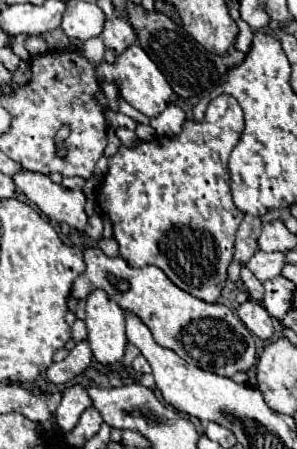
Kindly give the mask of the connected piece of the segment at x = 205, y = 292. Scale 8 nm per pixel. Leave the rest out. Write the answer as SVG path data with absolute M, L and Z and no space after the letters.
M217 96L215 100L209 102L209 108L207 108L207 114L205 114L205 120L201 122L195 122L195 120L185 120L183 122L183 128L177 136L157 136L155 140L151 142L139 142L137 146L133 148L127 148L127 146L119 146L117 154L113 154L109 158L109 170L105 174L105 180L103 180L103 186L101 186L101 192L99 192L99 206L101 210L111 218L113 222L113 234L115 234L115 240L119 242L119 252L121 256L131 264L131 266L145 266L145 264L153 264L157 268L161 268L169 280L173 284L177 284L181 290L205 300L205 302L217 302L219 296L221 296L221 278L227 278L227 266L231 264L233 260L233 242L235 242L235 232L243 220L243 212L239 212L239 208L235 208L233 204L233 198L231 198L231 190L229 190L229 168L227 168L227 160L229 160L229 154L231 150L235 148L235 144L239 142L239 136L243 132L243 110L239 106L239 102L233 98L233 96Z

